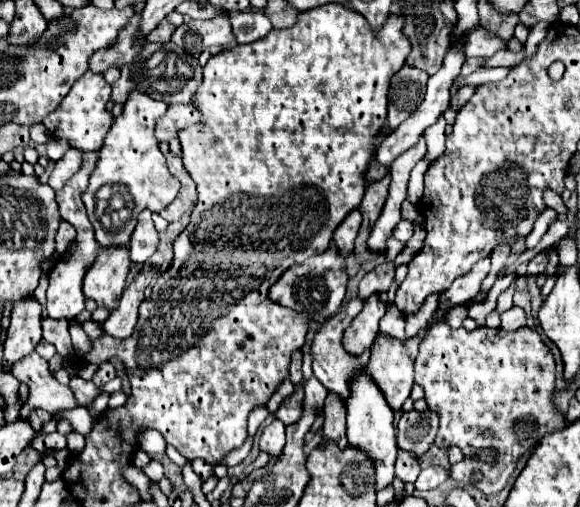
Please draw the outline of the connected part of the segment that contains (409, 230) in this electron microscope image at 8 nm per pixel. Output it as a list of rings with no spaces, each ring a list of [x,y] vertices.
[[[399,221],[397,227],[393,229],[393,237],[401,243],[407,243],[413,235],[413,223],[411,221]]]

